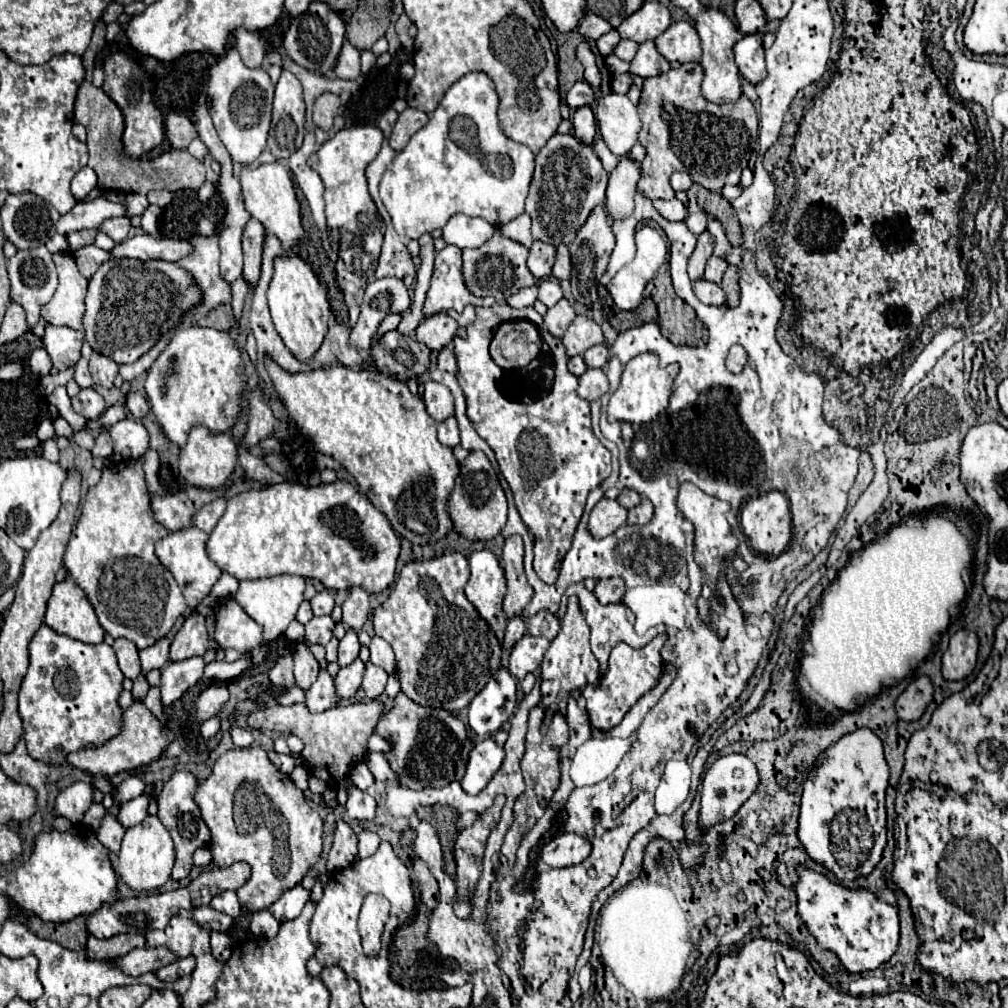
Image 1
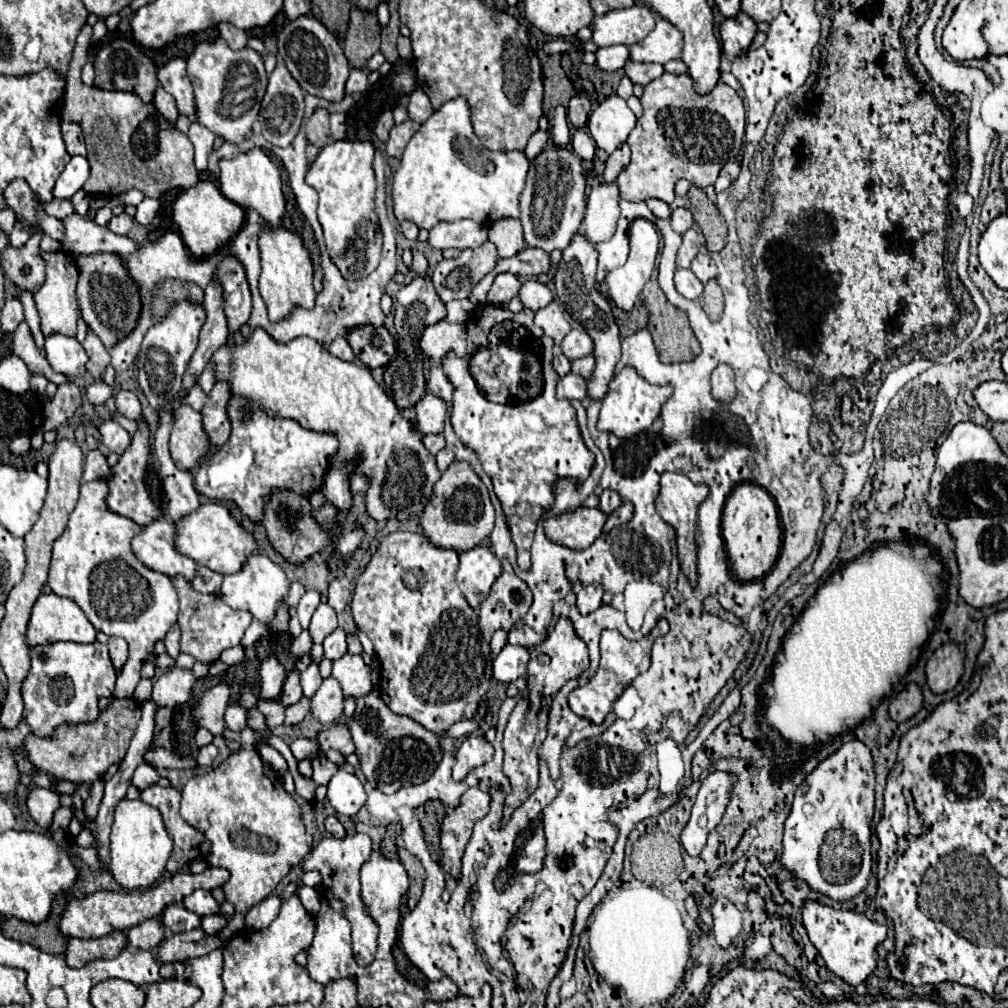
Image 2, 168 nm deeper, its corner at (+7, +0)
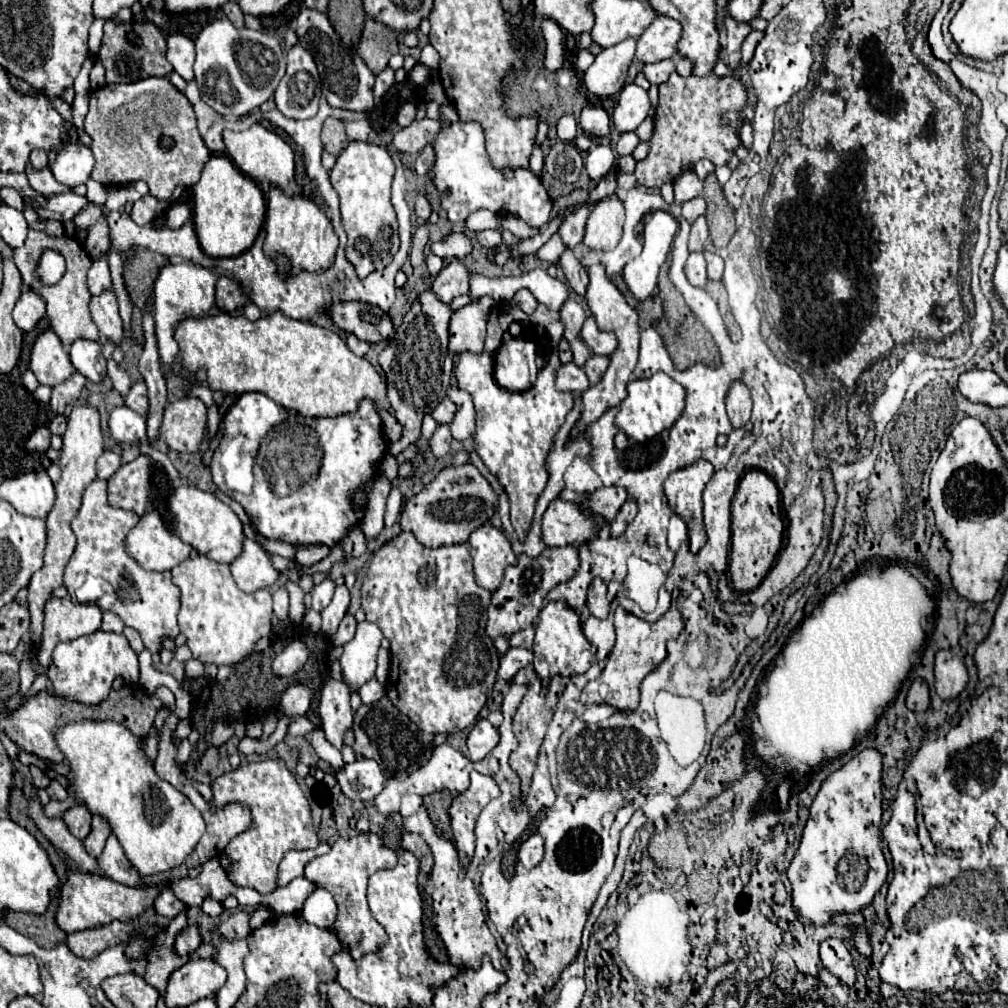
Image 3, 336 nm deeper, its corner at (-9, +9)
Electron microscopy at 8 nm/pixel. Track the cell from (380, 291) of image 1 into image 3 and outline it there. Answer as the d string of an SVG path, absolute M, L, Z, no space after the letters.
M348 334L348 336L346 336L346 344L348 344L348 348L350 348L354 354L358 354L358 356L366 356L366 352L370 350L370 344L364 342L364 340L358 340L354 334Z

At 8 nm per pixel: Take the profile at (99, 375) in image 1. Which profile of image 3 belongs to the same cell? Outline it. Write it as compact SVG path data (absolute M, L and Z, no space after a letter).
M106 290L102 296L94 296L90 302L92 318L100 332L100 342L122 342L122 320L118 314L118 300L114 296L114 290Z

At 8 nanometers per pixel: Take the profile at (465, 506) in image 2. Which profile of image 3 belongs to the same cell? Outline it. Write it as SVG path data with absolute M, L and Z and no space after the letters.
M470 462L444 468L420 494L416 494L402 512L400 526L416 536L428 548L468 542L472 530L488 524L498 510L498 494L488 480Z

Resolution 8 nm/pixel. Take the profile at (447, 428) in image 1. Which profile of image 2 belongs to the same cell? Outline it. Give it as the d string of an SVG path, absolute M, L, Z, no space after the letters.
M424 435L422 437L422 443L424 447L430 451L430 455L436 455L440 449L444 449L446 441L444 441L444 435Z

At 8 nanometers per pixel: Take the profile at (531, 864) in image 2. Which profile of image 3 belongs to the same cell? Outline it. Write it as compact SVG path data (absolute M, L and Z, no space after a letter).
M532 834L526 842L522 842L518 850L518 860L522 862L522 866L534 868L542 862L542 858L544 858L544 838L540 838L540 834Z

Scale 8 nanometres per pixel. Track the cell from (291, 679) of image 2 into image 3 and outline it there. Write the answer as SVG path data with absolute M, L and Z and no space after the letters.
M290 686L284 694L282 694L282 710L286 716L304 716L306 710L310 708L310 700L312 700L312 692L308 690L308 686Z

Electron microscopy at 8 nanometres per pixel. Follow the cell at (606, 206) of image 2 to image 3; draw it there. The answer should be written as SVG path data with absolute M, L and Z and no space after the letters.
M612 194L594 204L582 242L588 250L612 250L620 242L622 230L624 204L616 194Z

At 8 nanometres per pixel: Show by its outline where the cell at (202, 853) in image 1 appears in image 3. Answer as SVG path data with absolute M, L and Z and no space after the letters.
M212 858L204 862L202 872L196 878L180 878L174 884L170 884L170 888L188 906L202 906L206 898L224 902L234 884L228 882L228 874L218 864L218 860Z

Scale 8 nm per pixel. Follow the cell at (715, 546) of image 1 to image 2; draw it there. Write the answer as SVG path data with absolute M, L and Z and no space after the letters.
M664 473L660 477L656 511L676 531L678 559L680 551L696 549L696 507L700 505L700 499L706 499L706 495L706 485L692 483L682 473Z

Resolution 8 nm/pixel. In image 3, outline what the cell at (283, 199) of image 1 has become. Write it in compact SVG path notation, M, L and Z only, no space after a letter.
M252 124L244 132L224 130L224 144L228 158L244 176L252 178L254 182L266 182L270 186L280 186L280 190L286 190L288 184L294 180L294 152L290 144L262 124Z

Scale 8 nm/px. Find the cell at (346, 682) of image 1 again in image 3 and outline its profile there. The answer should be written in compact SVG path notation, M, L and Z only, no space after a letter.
M330 678L322 686L318 712L320 712L320 720L322 720L322 730L326 732L328 742L340 750L342 736L352 726L352 714L354 714L350 708L348 686L344 682Z

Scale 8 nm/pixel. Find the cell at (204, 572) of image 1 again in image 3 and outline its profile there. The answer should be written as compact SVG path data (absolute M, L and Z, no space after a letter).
M152 510L126 536L126 552L136 558L144 570L172 570L192 552L180 536L166 526L162 516Z

